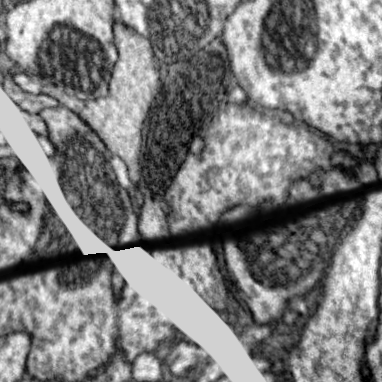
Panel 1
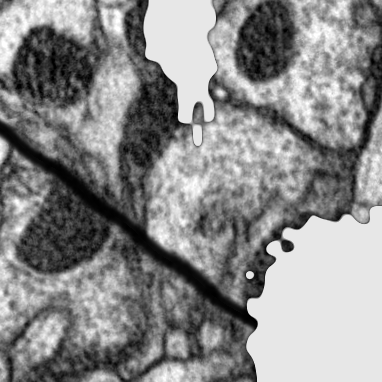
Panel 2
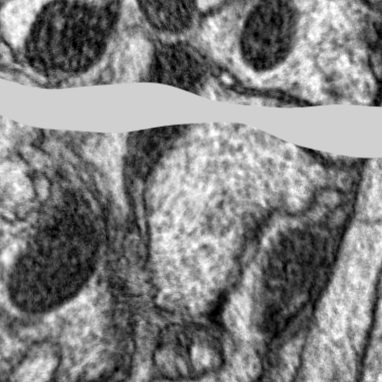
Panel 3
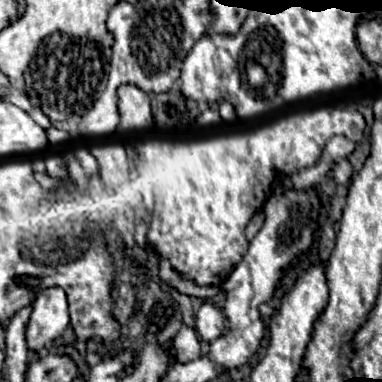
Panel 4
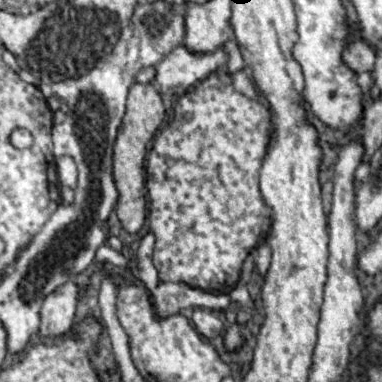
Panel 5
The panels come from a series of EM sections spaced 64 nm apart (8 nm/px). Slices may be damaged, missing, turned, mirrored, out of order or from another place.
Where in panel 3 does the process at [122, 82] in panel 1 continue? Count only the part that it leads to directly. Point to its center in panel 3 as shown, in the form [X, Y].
[105, 149]

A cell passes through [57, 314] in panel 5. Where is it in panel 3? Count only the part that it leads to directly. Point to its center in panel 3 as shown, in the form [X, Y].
[33, 376]

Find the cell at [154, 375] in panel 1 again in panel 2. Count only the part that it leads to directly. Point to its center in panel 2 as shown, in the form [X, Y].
[177, 345]

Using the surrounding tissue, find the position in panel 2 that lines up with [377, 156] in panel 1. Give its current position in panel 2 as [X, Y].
[355, 162]

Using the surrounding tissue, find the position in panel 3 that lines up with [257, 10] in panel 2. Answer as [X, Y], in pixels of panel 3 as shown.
[263, 0]

